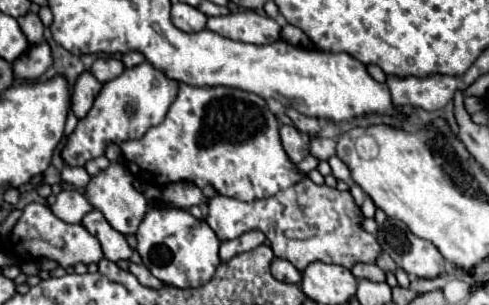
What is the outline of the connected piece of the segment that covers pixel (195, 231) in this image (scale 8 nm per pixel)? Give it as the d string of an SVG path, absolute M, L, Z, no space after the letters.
M149 210L137 230L137 242L143 264L167 286L199 288L211 280L219 266L219 238L205 220L197 220L187 210Z

